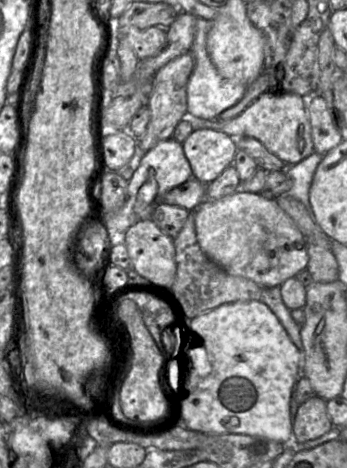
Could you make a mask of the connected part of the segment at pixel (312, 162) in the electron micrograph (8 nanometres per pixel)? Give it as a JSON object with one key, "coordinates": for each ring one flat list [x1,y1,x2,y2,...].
{"coordinates":[[313,152,308,157,295,165,290,165,288,169,283,170,287,176,292,180,293,185,291,189,283,194,300,201,310,211,309,191,312,180,318,165,323,159,324,155]]}

